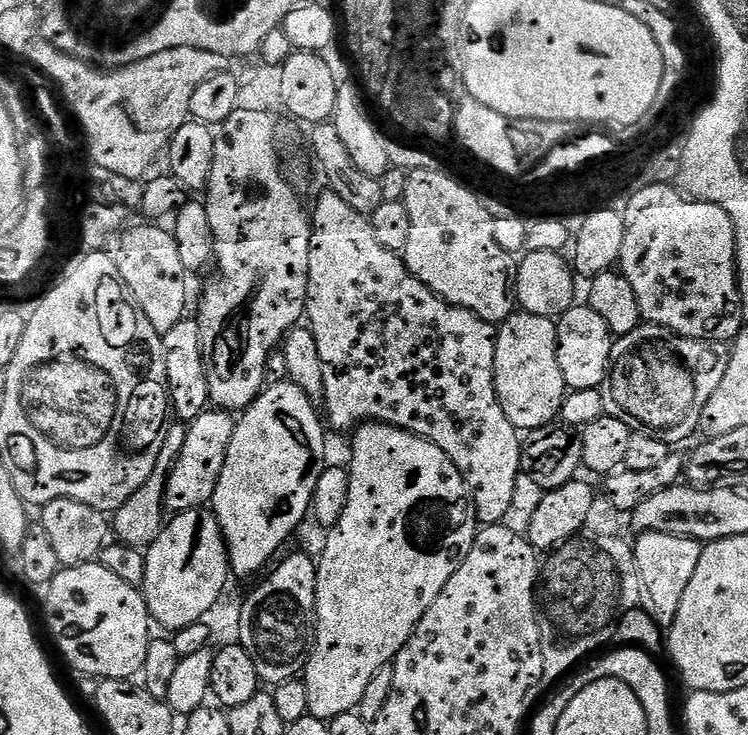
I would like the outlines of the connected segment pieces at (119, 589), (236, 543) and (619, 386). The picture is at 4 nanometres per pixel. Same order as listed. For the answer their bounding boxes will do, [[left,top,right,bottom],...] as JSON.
[[44,562,154,680],[210,382,326,577],[603,323,726,446]]

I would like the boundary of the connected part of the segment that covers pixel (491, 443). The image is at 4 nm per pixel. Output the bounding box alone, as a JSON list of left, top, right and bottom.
[306,190,522,525]

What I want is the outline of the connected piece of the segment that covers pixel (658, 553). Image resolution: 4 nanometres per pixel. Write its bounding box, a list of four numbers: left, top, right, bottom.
[634,532,702,628]

